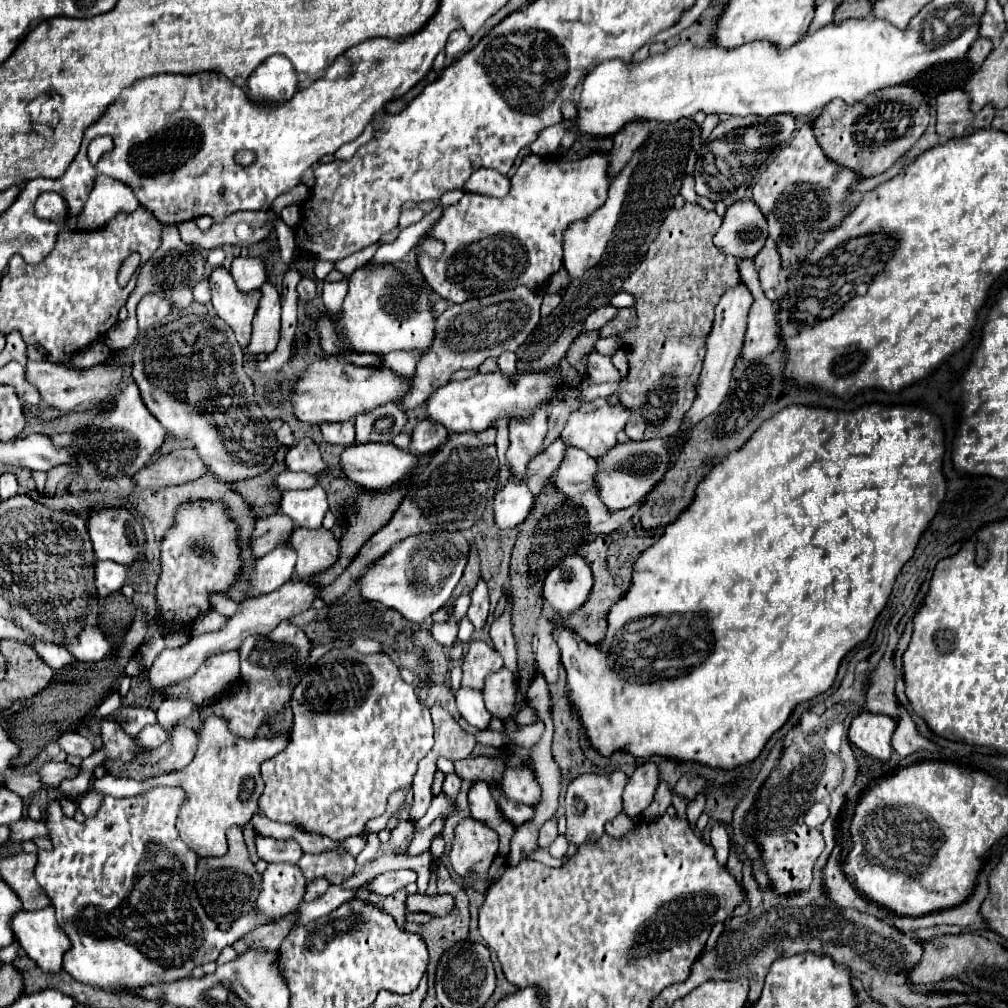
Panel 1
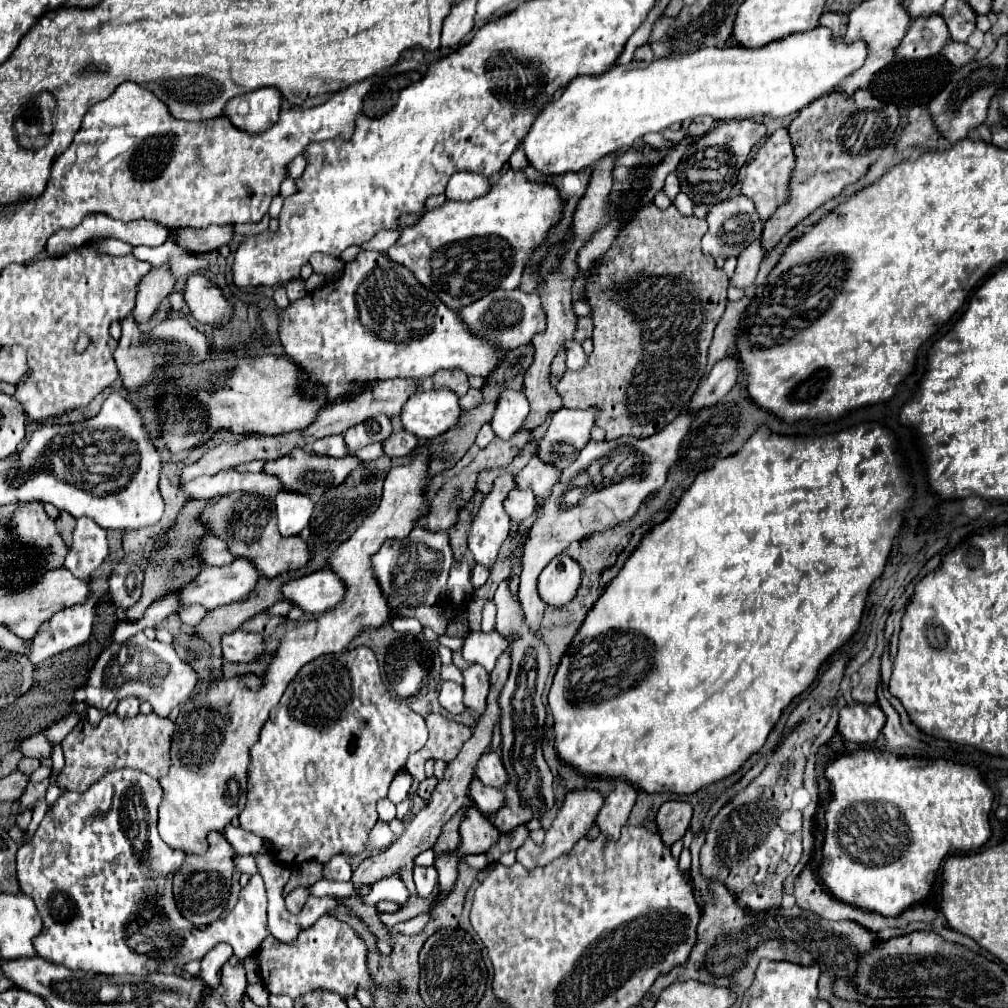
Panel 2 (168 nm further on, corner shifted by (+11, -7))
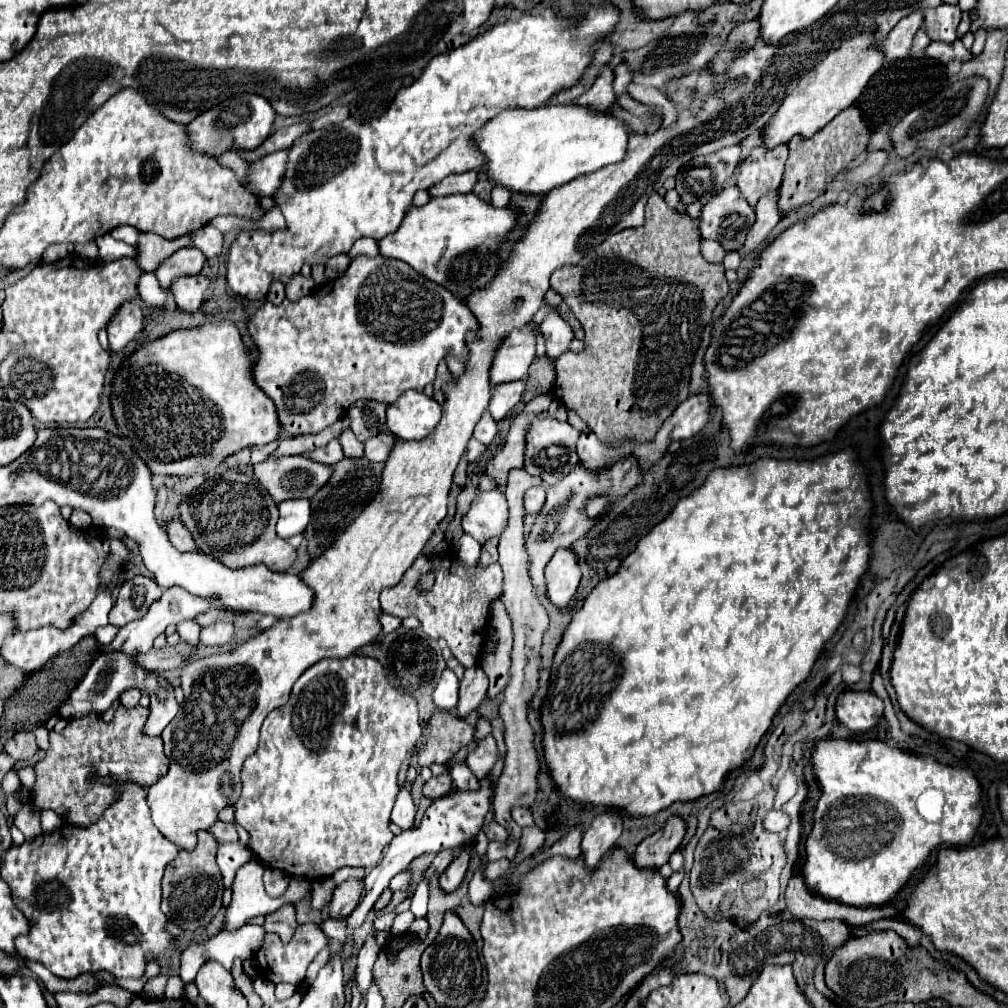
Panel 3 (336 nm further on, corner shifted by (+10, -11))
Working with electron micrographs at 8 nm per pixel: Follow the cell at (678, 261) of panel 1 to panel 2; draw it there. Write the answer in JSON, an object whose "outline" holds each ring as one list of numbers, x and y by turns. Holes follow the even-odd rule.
{"outline":[[647,205,619,231,613,247,593,263,593,269,585,273,585,301,591,307,595,325,595,349,581,371,567,369,563,373,557,393,567,409,597,407,597,425,605,431,607,441,621,435,645,439,661,431,683,411,705,375,707,347,725,311,729,285,725,271,717,269,715,259,701,251,705,231,705,219,697,219,695,215,685,217,673,205,667,209]]}

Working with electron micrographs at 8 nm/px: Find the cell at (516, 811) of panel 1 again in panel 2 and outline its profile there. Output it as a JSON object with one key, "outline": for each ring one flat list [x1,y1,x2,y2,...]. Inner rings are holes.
{"outline":[[477,777,469,785,469,795,471,795,473,803,477,805,477,809,485,815,491,815,499,807,503,807,503,801,505,801,503,791,497,791,493,787,485,787]]}

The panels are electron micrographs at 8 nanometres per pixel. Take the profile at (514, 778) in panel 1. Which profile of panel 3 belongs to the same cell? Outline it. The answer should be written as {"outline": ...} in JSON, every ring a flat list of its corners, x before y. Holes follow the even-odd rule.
{"outline":[[486,737,482,741,478,741,476,751,466,759,466,765,472,769,472,773,478,779,486,779,490,769,494,769,498,761,498,749,496,749,496,741,494,737]]}

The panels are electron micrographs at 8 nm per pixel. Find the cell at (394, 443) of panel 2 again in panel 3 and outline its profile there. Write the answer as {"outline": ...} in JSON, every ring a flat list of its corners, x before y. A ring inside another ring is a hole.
{"outline":[[378,433,374,435,374,439,368,439,364,443,364,453,366,453,366,459,370,461,386,461,388,455,392,453,396,445,396,437,392,433]]}

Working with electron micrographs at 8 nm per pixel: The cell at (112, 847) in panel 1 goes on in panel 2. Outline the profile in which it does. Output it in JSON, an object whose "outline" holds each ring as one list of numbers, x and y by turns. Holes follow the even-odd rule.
{"outline":[[117,769,117,771,105,773,101,779,97,779,97,783,93,783,93,787,89,787,85,793,77,793,77,791,63,793,59,797,57,805,51,811,47,811,45,819,41,821,41,825,35,831,35,837,27,845,21,845,19,851,17,851,17,881,19,881,19,887,27,897,31,897,35,901,37,911,39,911,39,915,43,919,41,935,37,935,37,939,33,939,33,947,35,947,37,955,41,955,41,957,45,957,45,959,49,959,53,963,65,965,69,969,85,969,85,971,97,971,97,973,109,973,109,975,149,973,149,967,155,967,159,973,177,973,177,975,181,975,183,965,187,961,201,959,219,941,229,943,233,947,233,951,235,951,235,957,239,957,239,959,251,957,257,951,261,941,269,935,267,933,267,893,265,893,263,877,259,873,255,873,249,879,247,887,241,889,239,901,233,907,233,911,225,919,215,919,211,925,207,925,207,929,193,927,187,919,183,919,183,915,175,907,173,893,171,893,171,879,173,879,175,871,179,871,179,867,183,865,185,853,181,849,169,847,157,833,157,809,159,809,161,799,163,799,163,791,161,791,159,783,153,777,149,777,149,775,145,775,143,771,137,771,137,769]]}

